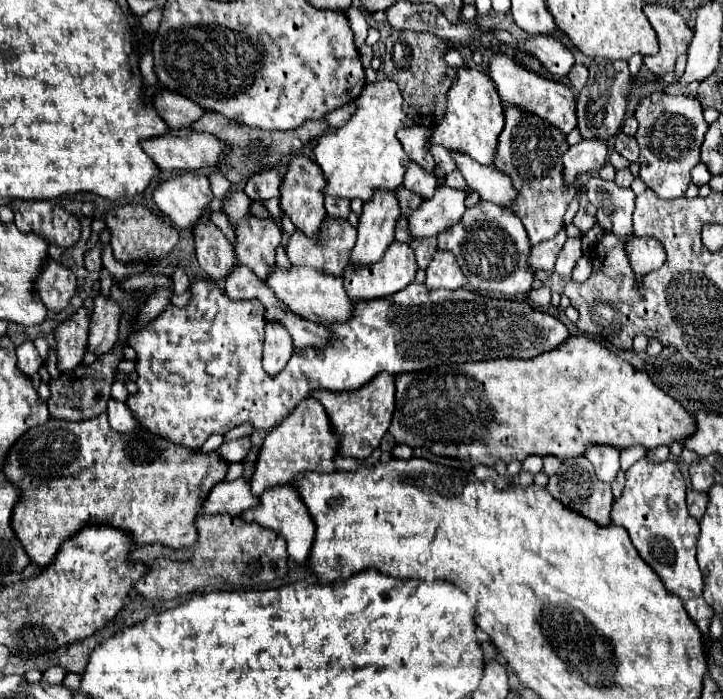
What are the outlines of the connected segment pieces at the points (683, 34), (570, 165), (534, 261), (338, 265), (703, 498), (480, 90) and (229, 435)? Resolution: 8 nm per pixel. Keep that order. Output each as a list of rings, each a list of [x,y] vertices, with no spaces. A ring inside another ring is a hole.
[[[647,3],[643,7],[643,13],[647,15],[659,39],[659,53],[645,57],[643,63],[653,75],[663,77],[665,73],[671,73],[675,69],[675,59],[689,49],[693,31],[687,27],[685,17],[673,7]]]
[[[583,139],[563,153],[565,187],[577,181],[579,175],[599,171],[607,163],[607,143],[601,139]]]
[[[559,231],[553,239],[545,241],[545,243],[537,243],[531,247],[531,255],[529,255],[529,265],[533,271],[547,271],[547,273],[553,273],[553,267],[555,267],[555,259],[565,243],[567,235],[565,231]]]
[[[325,217],[319,233],[315,237],[307,237],[301,231],[295,231],[289,237],[287,243],[287,257],[291,261],[291,265],[303,265],[303,267],[313,267],[317,271],[325,271],[329,275],[341,275],[345,271],[345,267],[349,265],[349,251],[353,249],[357,239],[357,229],[349,225],[347,219],[333,219],[333,217]]]
[[[687,489],[687,507],[695,519],[701,519],[707,509],[707,495],[699,493],[695,489]]]
[[[461,67],[457,69],[457,79],[447,91],[445,117],[441,119],[437,129],[433,129],[431,145],[443,145],[445,149],[463,151],[479,163],[493,163],[497,137],[503,125],[505,125],[505,115],[495,83],[489,79],[489,75],[481,73],[475,67]]]
[[[241,425],[237,428],[232,429],[224,435],[224,441],[230,441],[246,436],[250,436],[253,433],[254,429],[251,425]]]

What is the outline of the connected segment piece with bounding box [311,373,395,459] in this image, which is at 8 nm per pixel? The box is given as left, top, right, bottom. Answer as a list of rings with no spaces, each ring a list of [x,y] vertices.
[[[379,373],[369,381],[367,387],[361,387],[357,391],[323,391],[317,389],[311,393],[313,399],[317,399],[331,421],[331,431],[339,439],[339,455],[353,457],[353,459],[367,459],[381,443],[383,435],[387,433],[395,409],[395,377],[389,373]]]

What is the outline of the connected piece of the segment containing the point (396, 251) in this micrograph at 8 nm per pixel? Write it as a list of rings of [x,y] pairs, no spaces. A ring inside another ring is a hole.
[[[393,241],[383,259],[375,265],[351,265],[349,271],[343,273],[343,283],[345,283],[345,291],[351,299],[379,299],[379,297],[387,297],[393,295],[397,291],[401,291],[403,287],[407,287],[413,277],[417,273],[417,263],[415,263],[415,255],[411,251],[411,247],[407,243],[399,243]]]

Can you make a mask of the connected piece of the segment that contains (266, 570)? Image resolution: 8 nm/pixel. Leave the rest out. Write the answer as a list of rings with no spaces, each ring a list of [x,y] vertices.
[[[199,515],[195,519],[195,527],[199,537],[187,549],[151,545],[133,551],[133,557],[149,569],[135,585],[137,595],[145,599],[175,599],[195,593],[205,585],[223,591],[259,591],[265,589],[265,583],[267,587],[281,587],[287,583],[289,555],[285,539],[279,533],[265,529],[255,521],[247,523],[241,517],[231,515]]]

